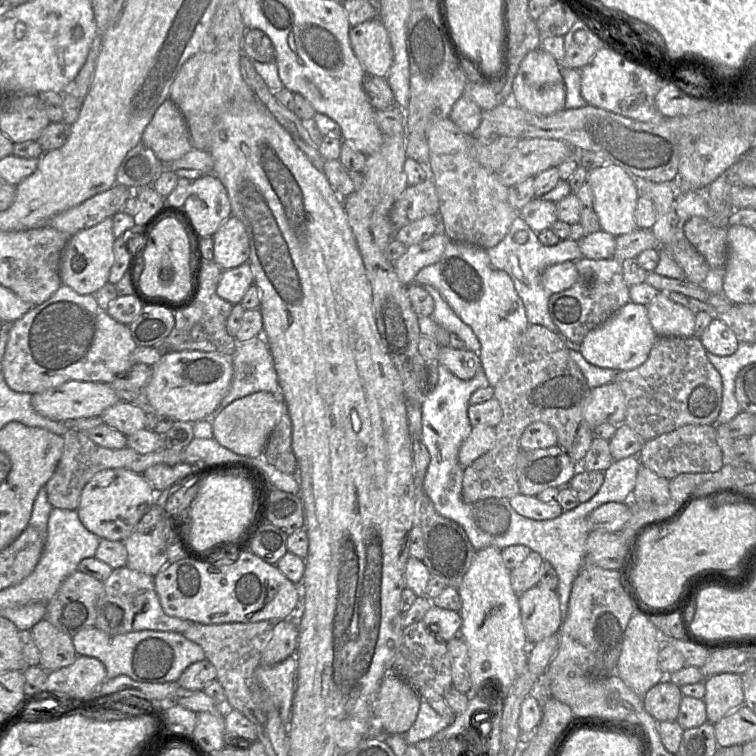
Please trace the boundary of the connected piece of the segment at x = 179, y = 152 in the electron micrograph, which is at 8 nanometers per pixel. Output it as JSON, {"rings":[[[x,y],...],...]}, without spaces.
{"rings":[[[170,98],[156,110],[142,134],[142,141],[163,163],[179,159],[192,149],[185,118]]]}

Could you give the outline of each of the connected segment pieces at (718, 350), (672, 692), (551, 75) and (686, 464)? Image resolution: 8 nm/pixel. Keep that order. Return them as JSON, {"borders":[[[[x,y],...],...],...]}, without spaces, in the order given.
{"borders":[[[[713,318],[699,339],[706,352],[717,356],[734,354],[739,344],[735,333],[718,318]]],[[[665,677],[649,689],[643,703],[646,711],[658,722],[676,721],[683,696],[681,687]]],[[[541,47],[530,51],[522,60],[513,80],[512,103],[534,114],[550,115],[565,109],[565,97],[565,84],[558,60]]],[[[684,425],[646,441],[640,450],[639,461],[641,465],[668,480],[683,473],[717,472],[724,465],[715,425]]]]}

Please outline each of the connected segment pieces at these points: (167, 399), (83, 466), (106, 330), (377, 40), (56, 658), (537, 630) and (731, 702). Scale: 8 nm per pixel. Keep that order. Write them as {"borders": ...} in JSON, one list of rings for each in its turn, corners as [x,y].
{"borders":[[[[183,350],[163,353],[153,366],[146,386],[147,408],[174,421],[211,421],[212,413],[226,395],[234,376],[231,356],[218,352]]],[[[69,428],[63,435],[63,439],[64,447],[62,456],[54,474],[45,485],[48,501],[54,508],[58,509],[77,510],[80,502],[80,495],[85,485],[95,474],[102,470],[124,468],[135,473],[143,474],[146,469],[155,464],[185,463],[184,449],[171,450],[168,448],[161,448],[147,454],[140,454],[129,447],[109,449],[94,443],[85,435],[84,431],[80,431],[76,428]]],[[[61,284],[45,302],[34,306],[11,324],[2,373],[7,385],[16,392],[35,394],[68,381],[92,381],[110,384],[119,374],[130,369],[136,349],[129,325],[114,319],[97,303],[92,294],[79,294]]],[[[373,18],[349,30],[351,48],[366,75],[387,76],[393,50],[386,28],[379,18]]],[[[46,618],[40,620],[32,629],[32,637],[40,651],[40,666],[53,672],[74,663],[77,653],[72,637],[65,634]]],[[[537,584],[519,596],[522,622],[530,643],[557,634],[562,619],[556,590]]],[[[721,673],[704,679],[707,719],[715,724],[724,716],[744,705],[742,676]]]]}

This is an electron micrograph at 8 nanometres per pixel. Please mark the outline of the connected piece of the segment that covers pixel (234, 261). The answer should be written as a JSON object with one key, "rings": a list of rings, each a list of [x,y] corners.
{"rings":[[[231,215],[213,234],[214,262],[222,270],[237,267],[249,261],[249,239],[246,229],[236,216]]]}

